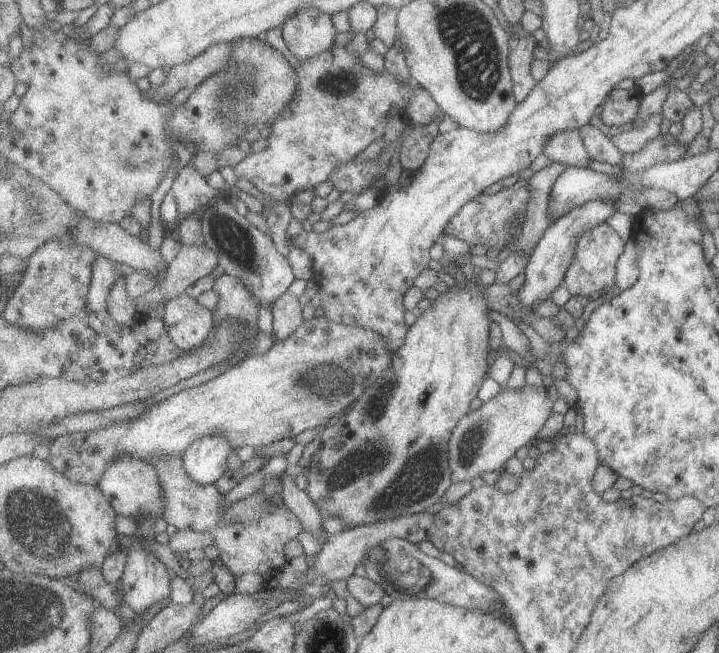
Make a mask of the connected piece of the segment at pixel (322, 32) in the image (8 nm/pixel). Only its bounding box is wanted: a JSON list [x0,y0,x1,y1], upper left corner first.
[283,9,335,61]

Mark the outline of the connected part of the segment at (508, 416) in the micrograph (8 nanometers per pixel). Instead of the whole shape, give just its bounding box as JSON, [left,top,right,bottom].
[449,385,553,484]

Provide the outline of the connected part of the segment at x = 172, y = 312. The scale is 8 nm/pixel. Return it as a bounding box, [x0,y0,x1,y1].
[163,294,215,352]

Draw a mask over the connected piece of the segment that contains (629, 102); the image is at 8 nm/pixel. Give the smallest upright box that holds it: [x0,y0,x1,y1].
[600,88,641,127]

